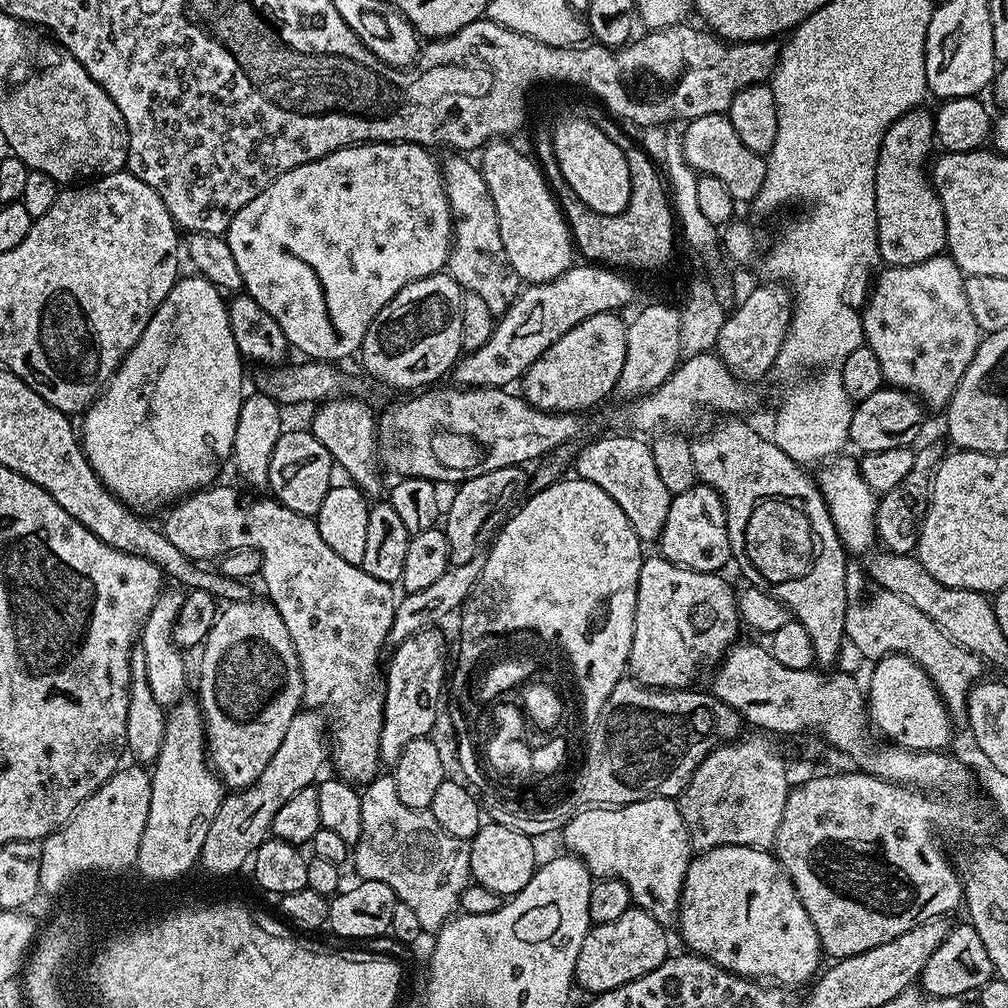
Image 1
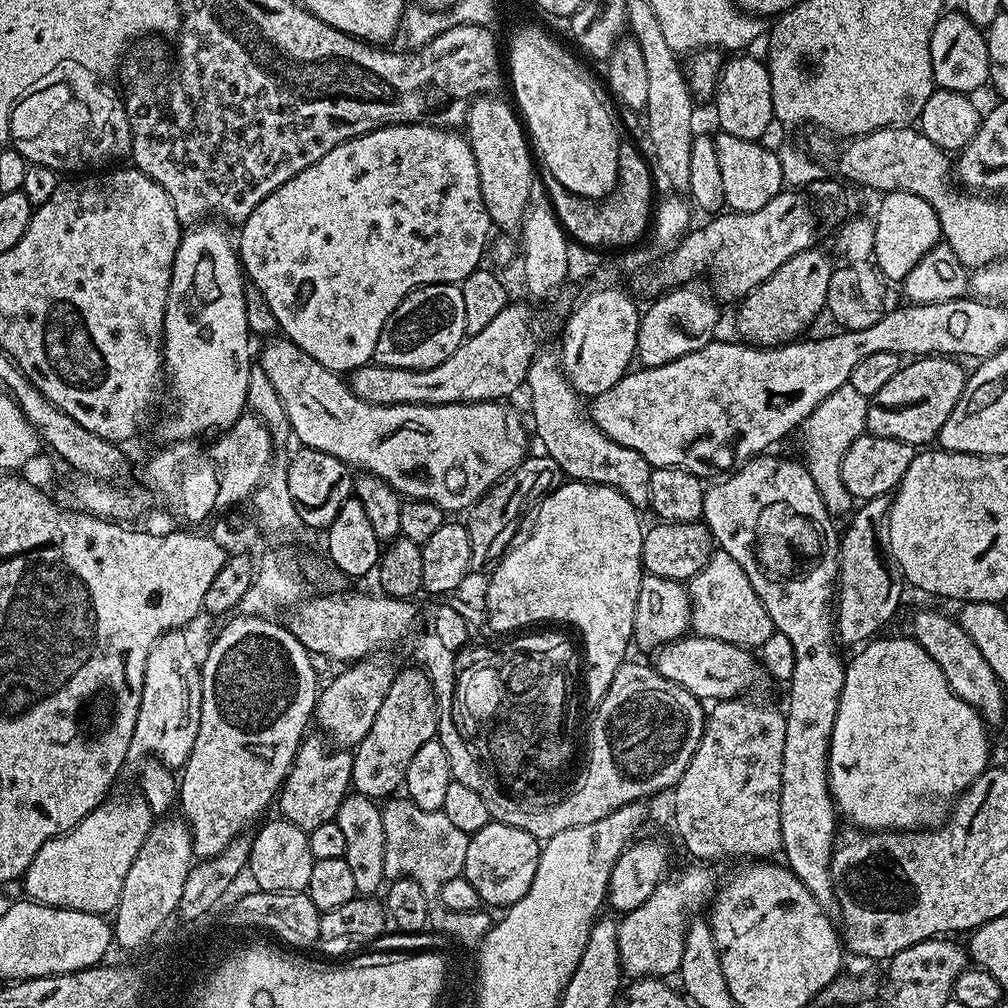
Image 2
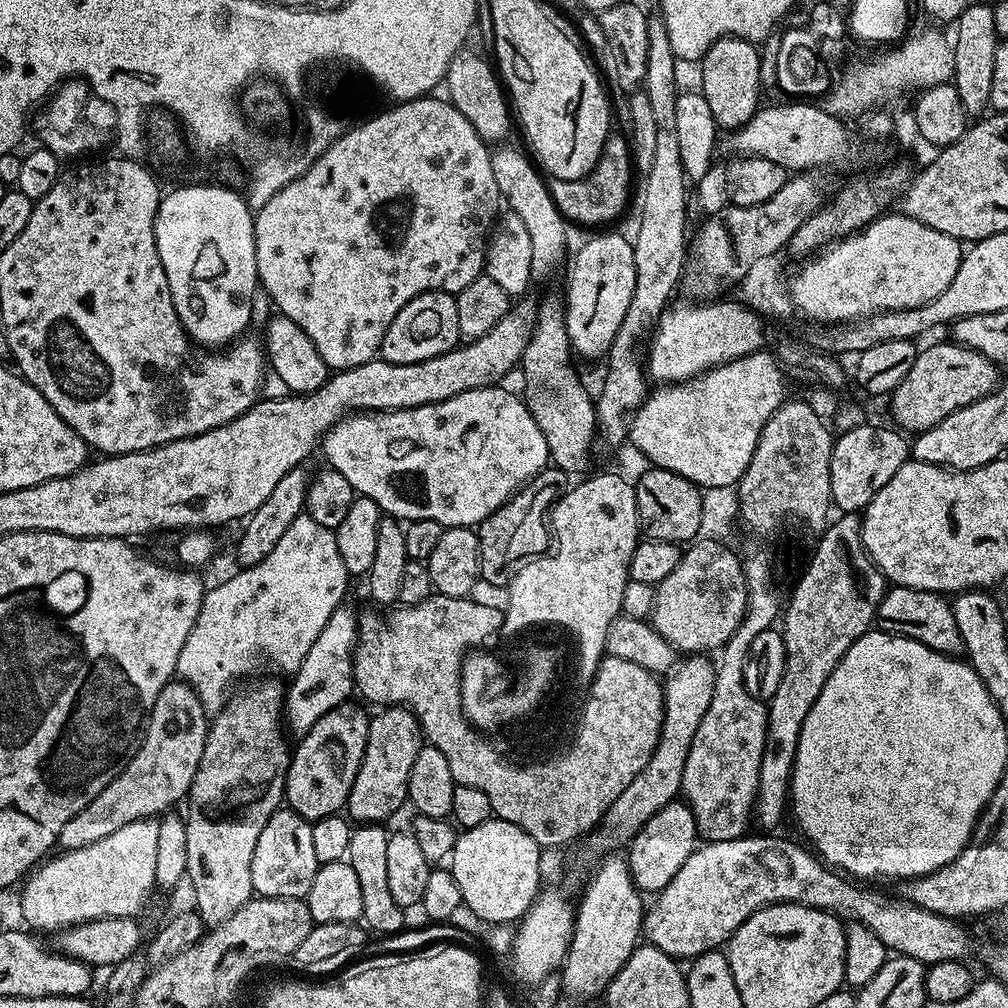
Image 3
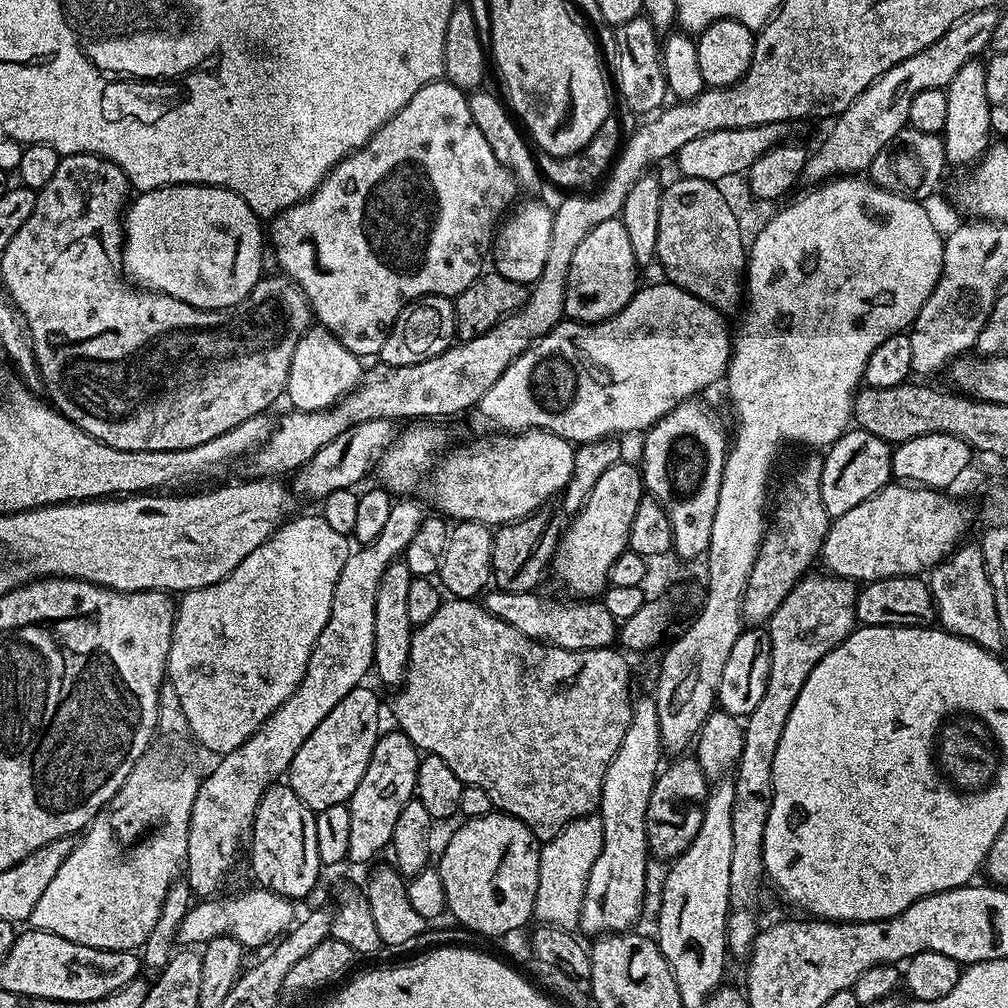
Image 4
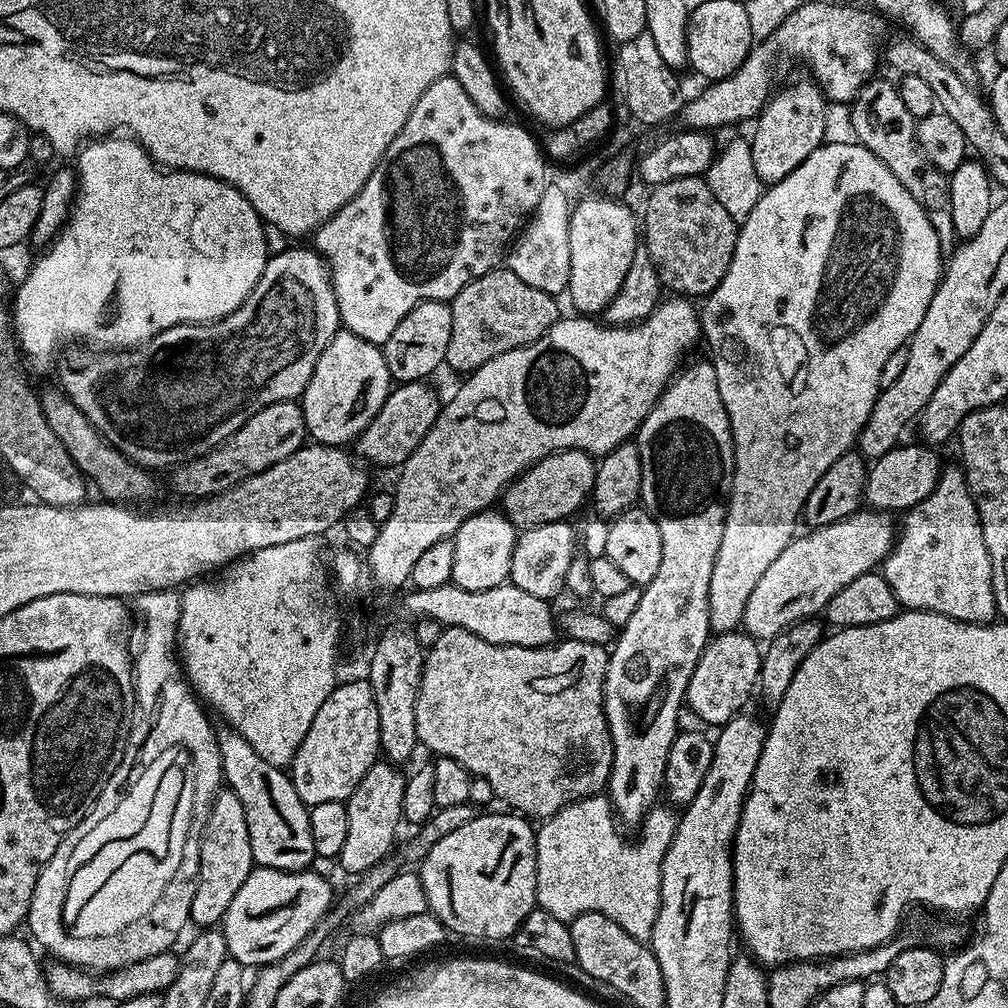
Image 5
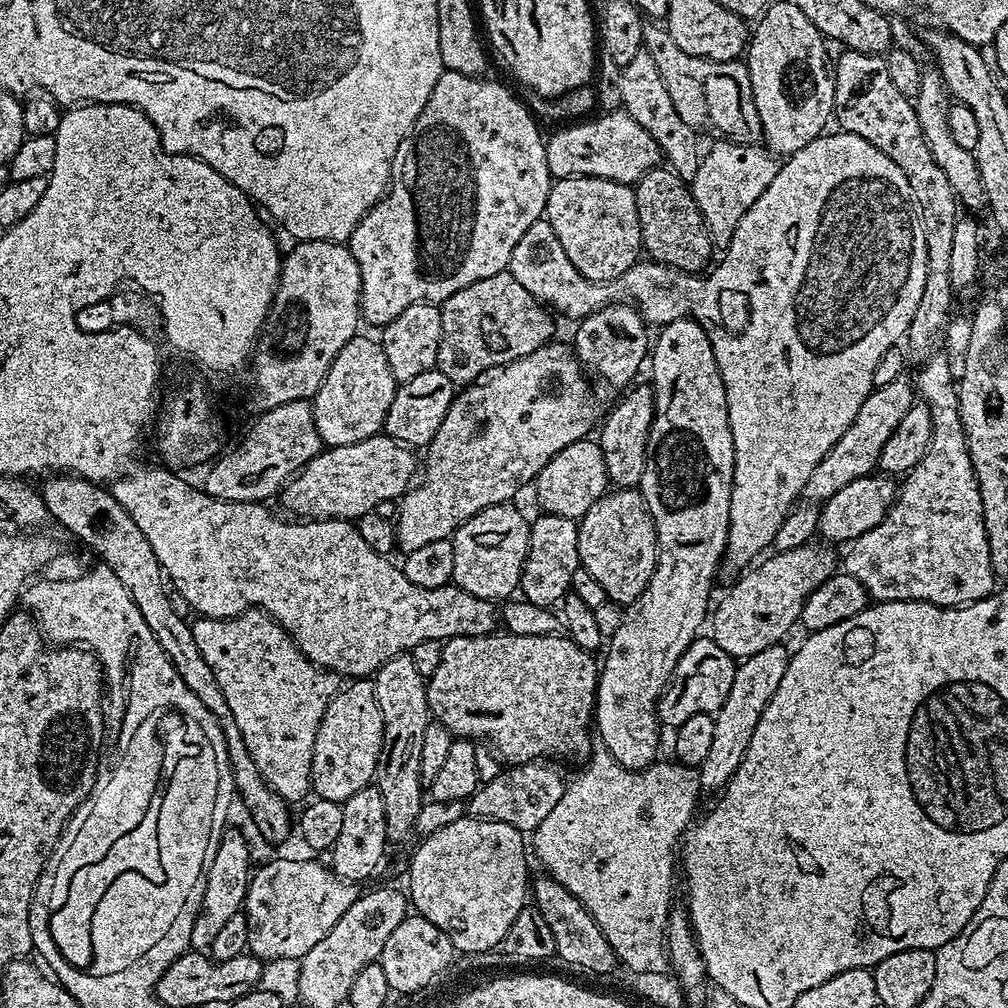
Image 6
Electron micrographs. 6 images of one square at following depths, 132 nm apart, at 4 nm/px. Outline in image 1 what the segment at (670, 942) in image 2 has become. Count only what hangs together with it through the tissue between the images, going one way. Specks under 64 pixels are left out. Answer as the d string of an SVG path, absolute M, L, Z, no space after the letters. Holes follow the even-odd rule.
M635 906L628 908L626 914L622 914L622 918L614 918L614 922L593 924L582 942L582 950L578 950L578 954L574 957L576 961L575 983L579 987L581 984L588 994L599 994L609 992L626 982L634 982L638 978L650 974L650 970L662 966L662 962L667 960L670 955L668 936L664 932L667 932L665 925L659 924L645 908Z

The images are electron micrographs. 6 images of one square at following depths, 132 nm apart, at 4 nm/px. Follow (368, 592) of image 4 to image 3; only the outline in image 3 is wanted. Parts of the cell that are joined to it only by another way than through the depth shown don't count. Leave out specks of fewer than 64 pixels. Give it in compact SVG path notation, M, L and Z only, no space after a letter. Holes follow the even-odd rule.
M341 606L330 614L330 622L322 626L322 634L314 646L310 646L310 654L302 658L302 666L294 673L296 680L287 687L284 700L284 720L289 733L296 732L297 737L305 736L322 718L322 714L330 714L340 704L349 699L354 692L352 674L352 653L356 651L356 633L358 631L357 613L352 613L347 606Z

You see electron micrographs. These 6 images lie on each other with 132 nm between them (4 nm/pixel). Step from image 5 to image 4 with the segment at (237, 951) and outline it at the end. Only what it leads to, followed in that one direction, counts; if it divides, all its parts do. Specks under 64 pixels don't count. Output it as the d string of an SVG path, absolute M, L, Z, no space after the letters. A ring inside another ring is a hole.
M252 886L249 892L240 892L237 896L226 897L225 900L220 899L204 898L191 905L178 926L176 938L181 945L203 946L219 936L230 936L245 949L263 949L279 940L298 916L292 909L295 908L293 901L259 886Z

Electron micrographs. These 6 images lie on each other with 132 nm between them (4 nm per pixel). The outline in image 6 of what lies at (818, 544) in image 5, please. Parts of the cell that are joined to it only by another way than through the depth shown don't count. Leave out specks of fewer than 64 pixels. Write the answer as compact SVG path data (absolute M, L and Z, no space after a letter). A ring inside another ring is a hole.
M809 542L794 550L776 552L769 560L761 559L755 567L741 575L745 576L721 598L717 608L715 605L710 616L710 635L718 642L718 646L722 646L722 650L726 650L726 654L737 658L753 656L758 654L758 650L766 650L785 639L783 636L791 630L792 623L795 625L799 621L806 598L822 582L834 575L838 568L838 556L831 552L831 547L815 548L814 545L815 543Z

